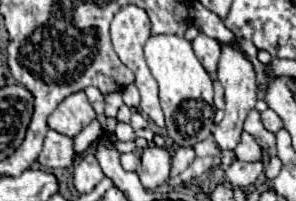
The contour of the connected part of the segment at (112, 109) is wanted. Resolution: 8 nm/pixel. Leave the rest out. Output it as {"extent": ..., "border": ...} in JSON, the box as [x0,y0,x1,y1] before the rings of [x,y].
{"extent":[106,92,122,116],"border":[[[118,92],[106,96],[106,116],[116,116],[116,112],[118,112],[120,106],[122,106],[122,100],[120,100]]]}

